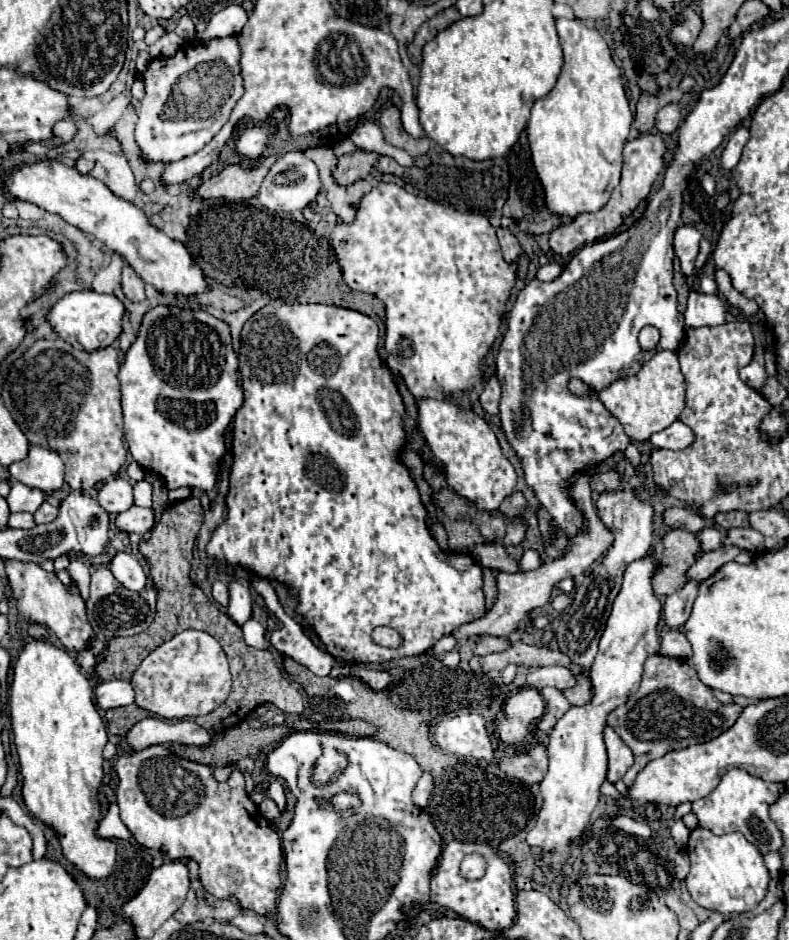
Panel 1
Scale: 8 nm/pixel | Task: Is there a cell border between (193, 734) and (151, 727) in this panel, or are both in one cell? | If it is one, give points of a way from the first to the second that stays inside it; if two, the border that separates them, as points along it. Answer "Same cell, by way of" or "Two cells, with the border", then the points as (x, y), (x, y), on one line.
Same cell, by way of (173, 732)

